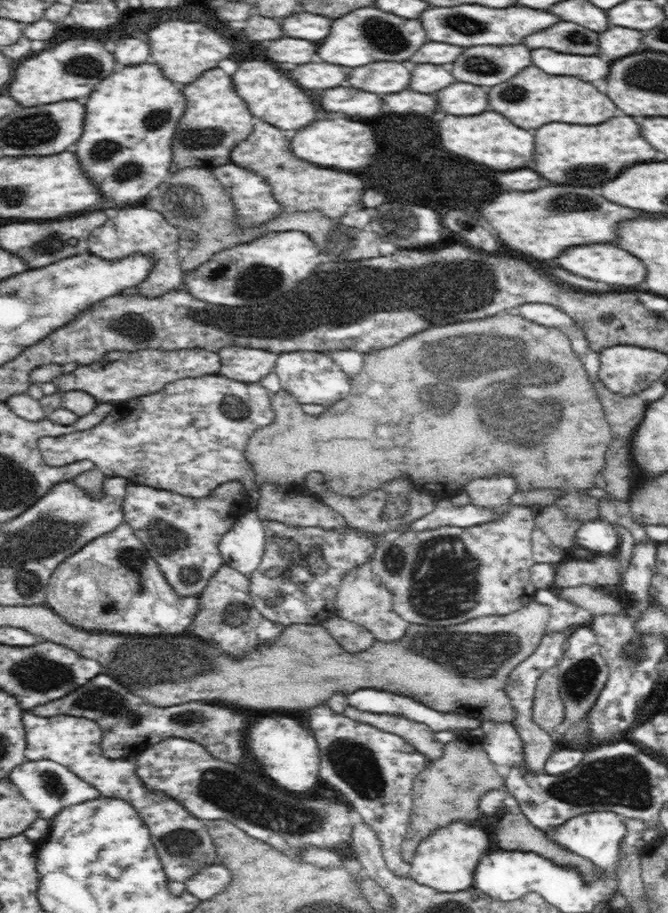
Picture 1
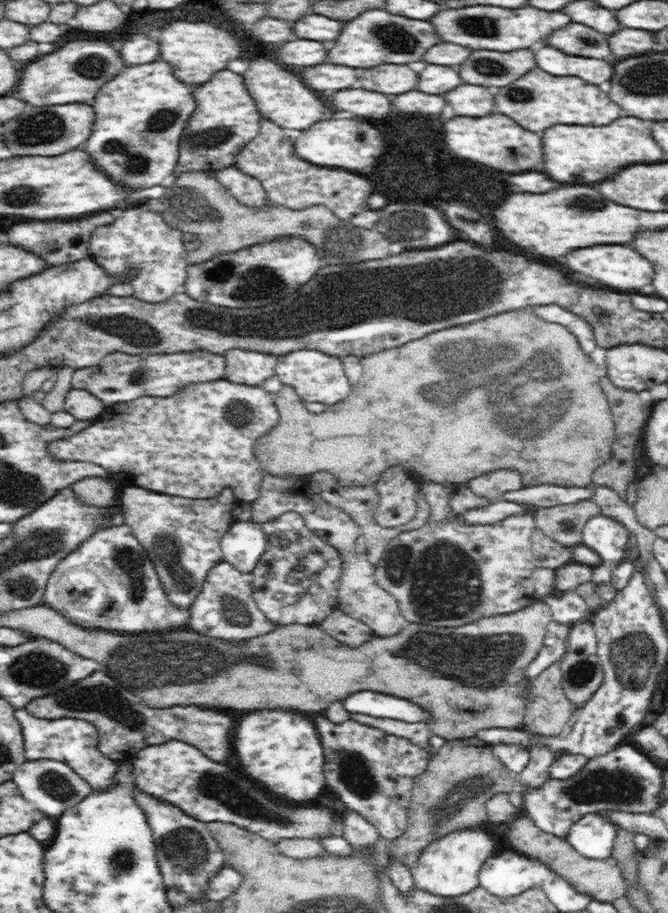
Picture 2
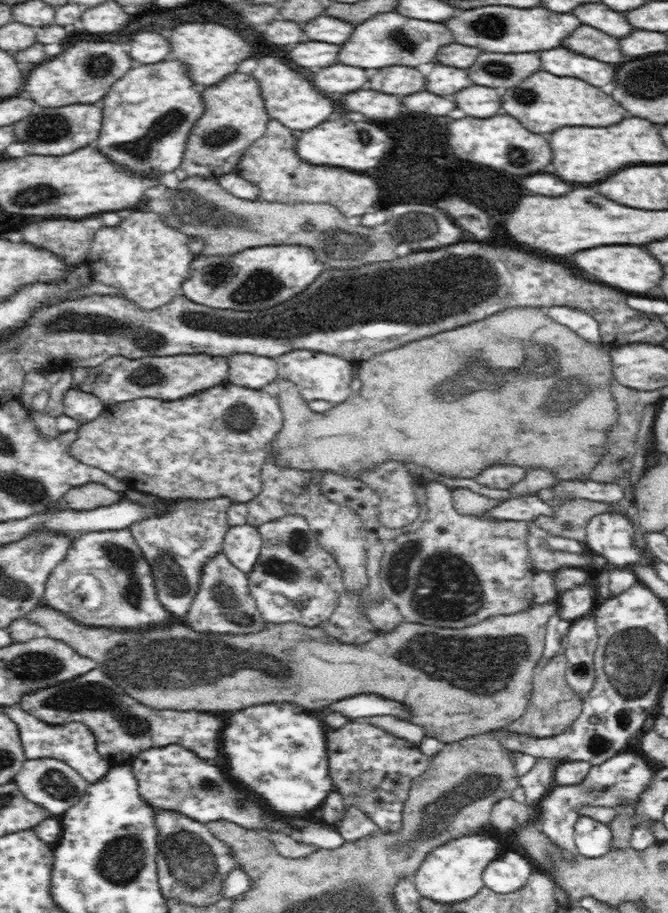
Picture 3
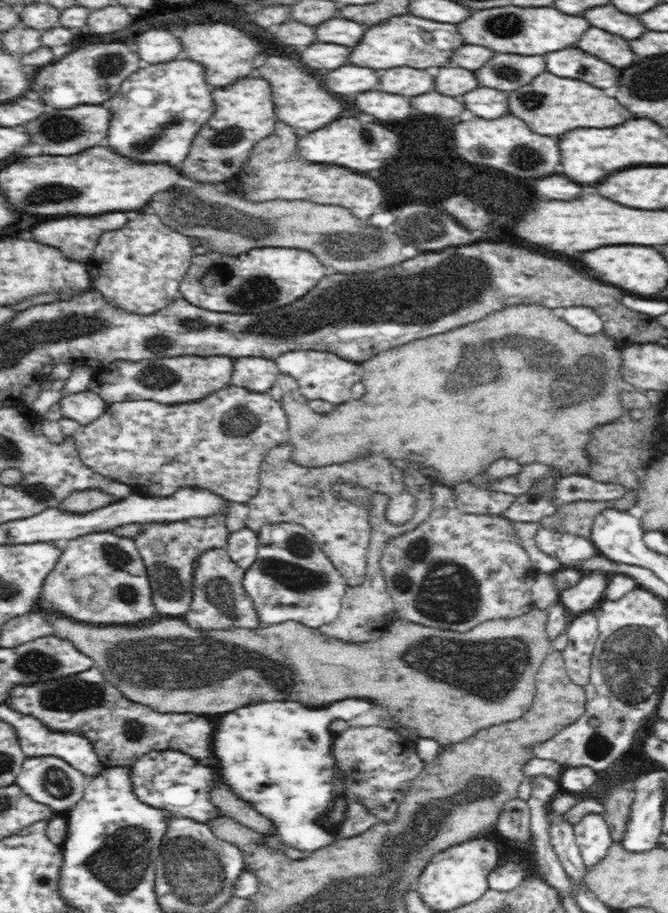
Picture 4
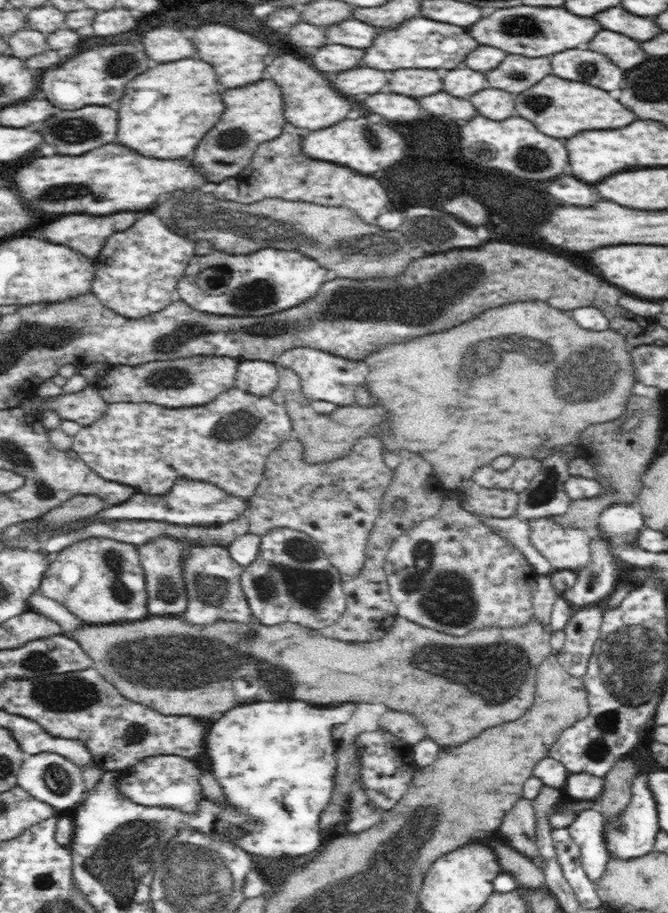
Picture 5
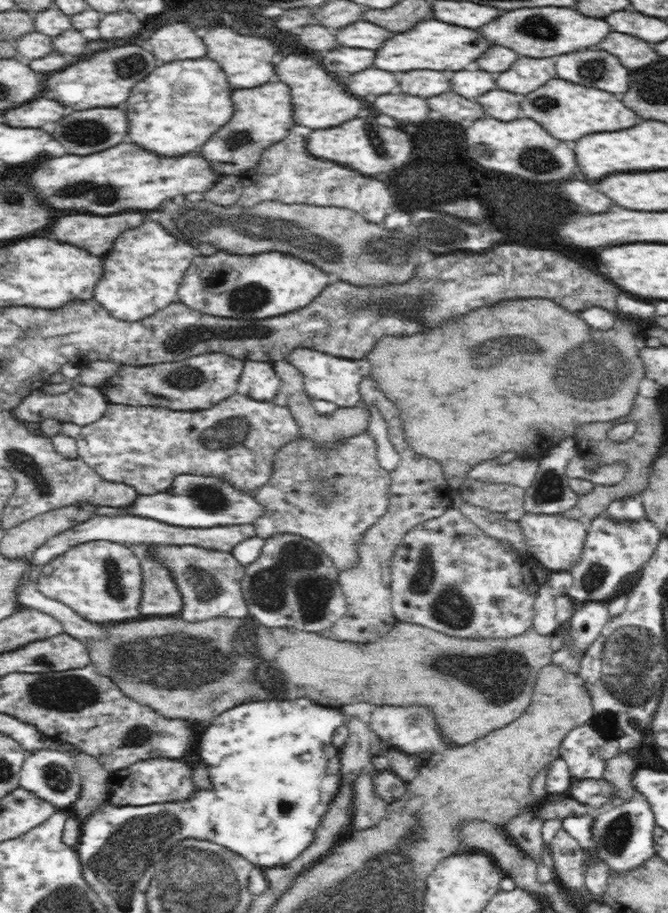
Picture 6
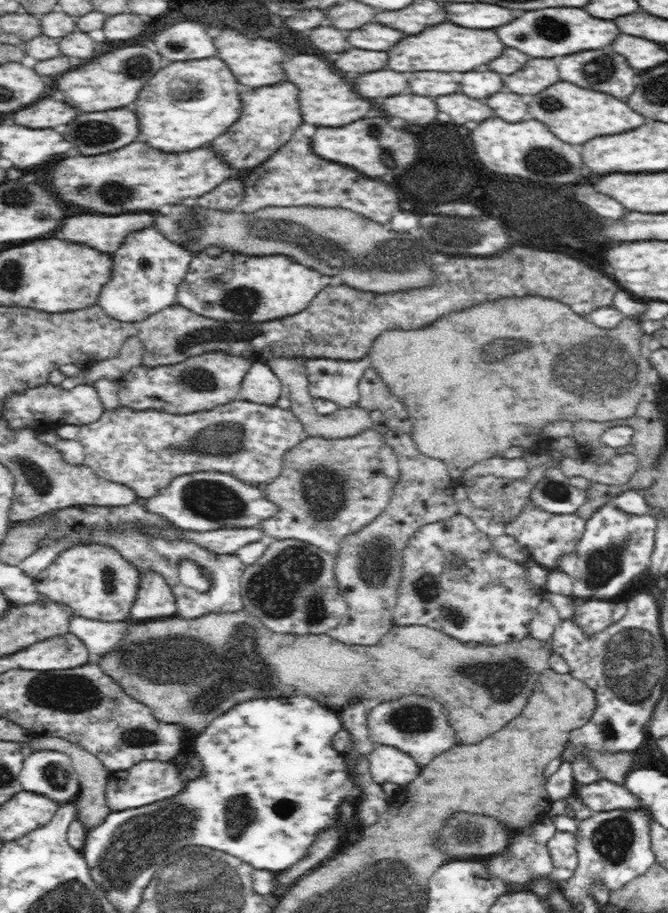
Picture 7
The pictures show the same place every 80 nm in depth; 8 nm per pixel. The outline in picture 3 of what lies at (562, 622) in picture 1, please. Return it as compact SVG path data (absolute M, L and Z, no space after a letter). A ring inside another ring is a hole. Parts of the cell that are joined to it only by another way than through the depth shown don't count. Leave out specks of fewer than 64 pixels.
M576 586L573 589L564 591L557 596L556 616L567 622L574 622L578 619L592 616L594 609L594 600L592 600L594 590L586 586Z

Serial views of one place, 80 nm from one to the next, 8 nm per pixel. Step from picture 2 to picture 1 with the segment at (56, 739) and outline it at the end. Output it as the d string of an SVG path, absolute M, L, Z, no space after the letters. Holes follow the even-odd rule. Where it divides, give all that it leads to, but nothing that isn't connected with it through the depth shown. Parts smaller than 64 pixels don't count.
M29 711L24 712L21 720L25 726L27 761L55 761L99 790L102 797L128 800L136 808L150 831L151 841L169 882L176 881L182 885L184 880L199 872L200 868L217 864L214 843L204 820L192 816L176 799L147 788L137 776L137 762L134 758L111 760L104 757L101 748L102 732L97 722L70 715L42 718Z

